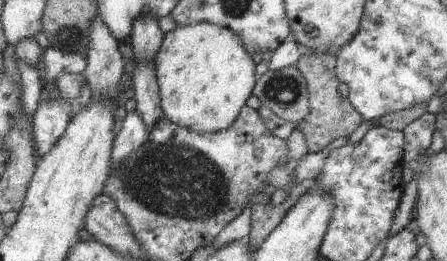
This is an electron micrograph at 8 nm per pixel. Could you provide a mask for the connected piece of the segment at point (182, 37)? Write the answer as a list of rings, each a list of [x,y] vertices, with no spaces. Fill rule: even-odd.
[[[205,22],[179,26],[165,34],[153,65],[165,118],[198,134],[222,132],[233,125],[256,84],[256,64],[239,36],[231,29]]]

